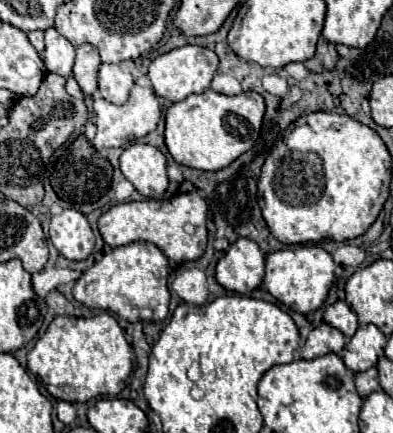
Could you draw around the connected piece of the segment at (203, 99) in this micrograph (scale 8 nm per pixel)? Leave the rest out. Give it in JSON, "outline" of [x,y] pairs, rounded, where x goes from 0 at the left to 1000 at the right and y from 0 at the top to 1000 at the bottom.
{"outline":[[[522,208],[517,217],[486,217],[471,231],[440,240],[420,259],[420,337],[440,370],[461,383],[501,393],[562,393],[583,374],[603,370],[623,346],[639,346],[659,319],[664,277],[674,263],[669,222],[654,212],[618,212],[603,222],[552,217]]]}

